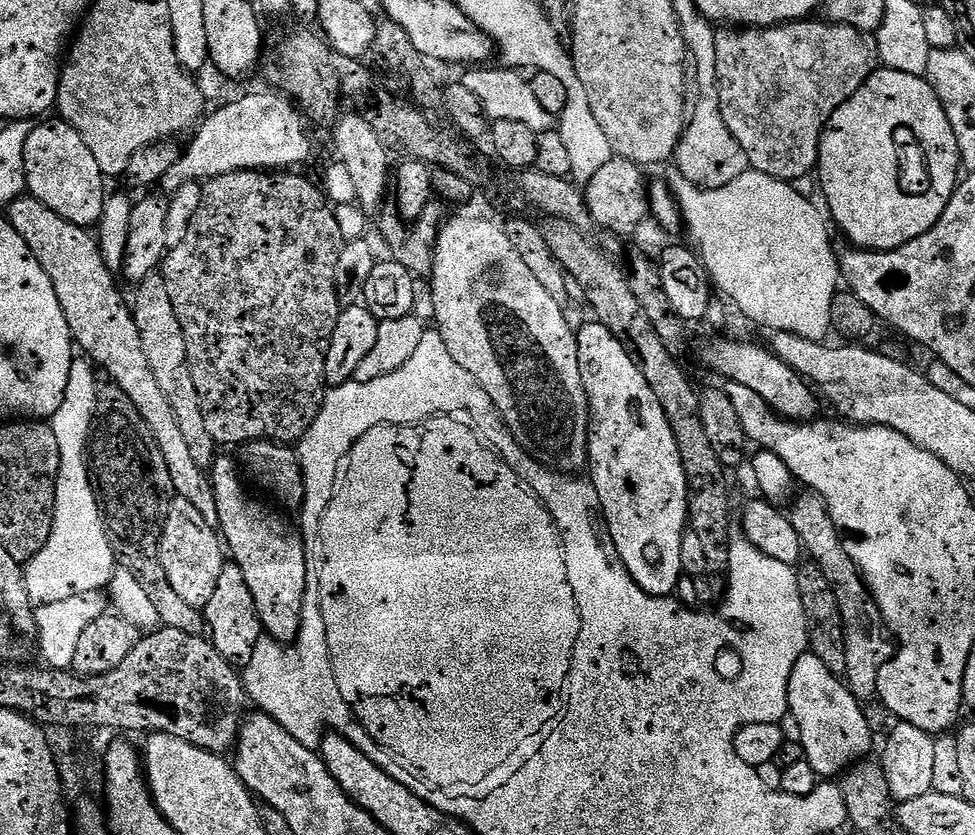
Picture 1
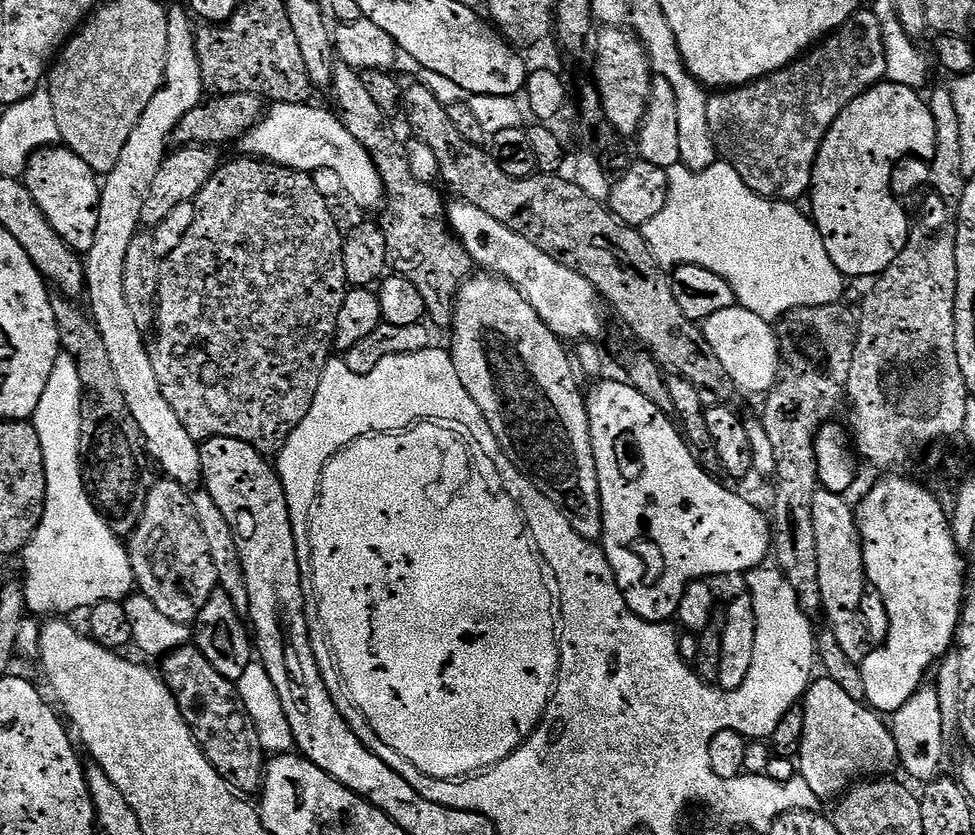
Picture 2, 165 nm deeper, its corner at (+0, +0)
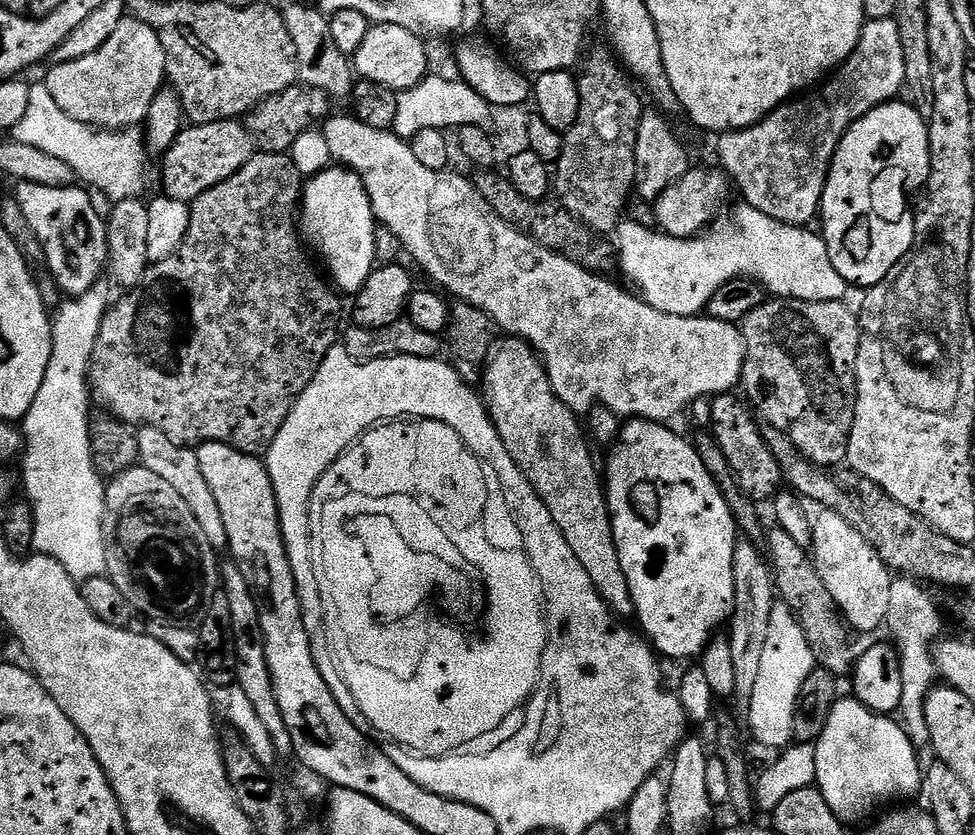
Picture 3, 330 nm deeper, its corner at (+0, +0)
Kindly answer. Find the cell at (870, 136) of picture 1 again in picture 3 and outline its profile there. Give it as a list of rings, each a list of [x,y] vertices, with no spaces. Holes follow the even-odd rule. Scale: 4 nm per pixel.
[[[903,99],[889,100],[887,104],[870,110],[846,130],[828,171],[818,220],[824,223],[822,235],[830,262],[834,262],[834,270],[842,274],[847,284],[864,289],[874,287],[910,250],[915,238],[915,218],[913,209],[908,209],[908,196],[904,192],[916,192],[919,188],[921,191],[928,183],[929,174],[928,121]]]

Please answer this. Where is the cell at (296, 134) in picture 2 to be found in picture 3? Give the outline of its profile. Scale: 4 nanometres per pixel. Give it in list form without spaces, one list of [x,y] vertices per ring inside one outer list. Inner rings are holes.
[[[352,114],[335,116],[333,115],[323,121],[322,124],[322,133],[326,142],[329,143],[332,159],[339,162],[343,167],[351,168],[353,172],[359,174],[366,186],[366,194],[370,198],[377,221],[383,227],[394,230],[394,234],[398,234],[401,249],[407,255],[409,252],[424,267],[425,274],[434,283],[441,284],[441,286],[436,286],[443,289],[445,293],[453,292],[457,301],[473,304],[474,307],[481,308],[492,319],[492,323],[497,329],[505,328],[508,331],[505,333],[509,337],[526,341],[536,351],[540,361],[543,362],[554,394],[558,394],[558,398],[562,402],[566,402],[566,406],[572,412],[587,414],[591,411],[593,405],[600,405],[608,407],[619,418],[639,418],[664,422],[674,413],[685,411],[696,399],[704,397],[715,398],[721,394],[731,393],[735,389],[732,387],[737,387],[740,384],[740,375],[744,365],[744,333],[735,323],[716,320],[707,314],[675,316],[674,314],[666,314],[662,310],[654,310],[654,306],[647,304],[643,298],[633,294],[627,287],[624,289],[619,288],[616,284],[611,284],[608,278],[603,275],[589,272],[582,265],[576,264],[572,260],[567,260],[565,256],[560,256],[556,252],[546,250],[540,244],[534,243],[530,237],[521,234],[517,228],[511,228],[506,221],[498,218],[498,214],[494,214],[494,210],[490,210],[486,198],[482,198],[482,194],[476,189],[475,183],[471,179],[467,180],[466,177],[452,172],[453,170],[435,172],[434,170],[429,170],[426,166],[420,165],[418,158],[414,158],[411,143],[401,140],[395,131],[384,131],[366,126]]]

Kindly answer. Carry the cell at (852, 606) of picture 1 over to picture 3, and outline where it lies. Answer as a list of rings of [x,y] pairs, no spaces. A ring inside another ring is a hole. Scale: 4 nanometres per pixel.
[[[823,510],[817,513],[811,521],[813,542],[810,555],[816,563],[818,578],[822,578],[826,590],[830,590],[830,598],[834,598],[849,629],[857,628],[860,632],[883,629],[890,610],[893,573],[884,565],[882,558],[878,558],[874,546],[870,546],[870,542],[866,542],[866,538],[862,538],[862,534],[842,518],[842,514]]]

